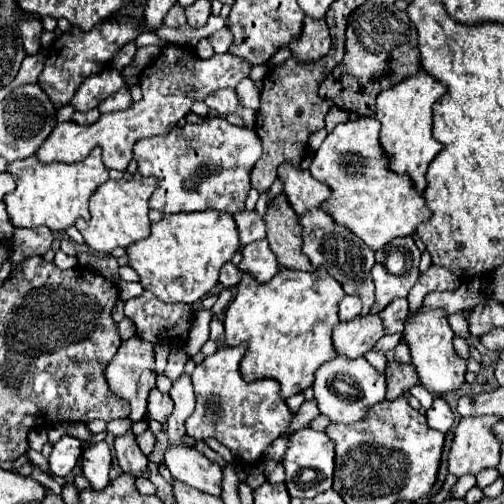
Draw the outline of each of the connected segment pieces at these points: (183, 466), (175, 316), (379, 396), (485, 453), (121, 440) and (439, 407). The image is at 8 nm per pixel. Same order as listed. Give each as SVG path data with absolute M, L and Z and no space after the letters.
M172 445L164 451L164 465L182 483L210 495L220 495L222 469L192 447Z
M144 291L124 303L124 315L136 325L136 335L144 341L176 347L188 337L194 321L194 307L162 303L150 291Z
M338 355L330 363L324 363L322 367L318 367L318 371L314 375L316 375L316 379L312 383L314 401L320 409L320 413L326 415L334 423L360 421L372 405L384 401L386 377L382 373L378 373L364 357L348 359L348 357Z
M462 419L454 431L448 455L448 473L454 477L478 475L484 469L498 467L498 439L490 435L490 427L498 419Z
M132 431L114 439L114 451L116 451L118 465L124 473L130 473L132 477L140 477L140 473L146 471L148 459L142 455L140 447L136 445Z
M438 397L438 399L434 399L432 407L426 411L426 419L428 419L430 429L446 433L454 423L454 413L452 413L450 405L442 397Z

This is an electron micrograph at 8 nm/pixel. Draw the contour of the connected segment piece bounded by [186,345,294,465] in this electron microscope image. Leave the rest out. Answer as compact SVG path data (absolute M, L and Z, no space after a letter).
M220 347L214 355L204 357L192 371L192 385L196 395L196 409L186 419L186 435L196 441L208 437L218 439L230 451L240 455L248 465L262 459L262 451L282 435L294 415L288 411L286 401L278 399L278 383L274 379L262 379L258 383L246 383L240 375L240 359L246 347Z

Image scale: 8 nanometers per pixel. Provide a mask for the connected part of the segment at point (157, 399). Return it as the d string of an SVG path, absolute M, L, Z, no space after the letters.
M152 389L150 395L148 395L148 413L146 413L146 417L154 419L154 421L160 421L160 423L166 423L166 419L170 417L170 411L172 411L170 395L160 393L158 389Z

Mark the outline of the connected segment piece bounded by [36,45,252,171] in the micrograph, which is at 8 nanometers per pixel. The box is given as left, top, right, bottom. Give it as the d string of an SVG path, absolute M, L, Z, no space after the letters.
M168 45L164 47L162 55L152 63L148 69L140 73L142 83L142 101L132 103L124 111L106 113L100 115L100 119L94 125L76 125L76 123L58 123L54 131L50 133L50 139L42 143L38 149L38 159L42 163L74 163L86 159L86 155L98 145L102 147L102 159L108 169L126 171L130 159L132 159L132 147L136 141L154 137L154 135L168 135L172 127L190 113L192 101L202 101L206 95L224 89L224 87L236 87L248 73L250 63L242 63L242 59L234 59L234 55L214 55L212 59L204 61L194 51L188 51L186 47Z

